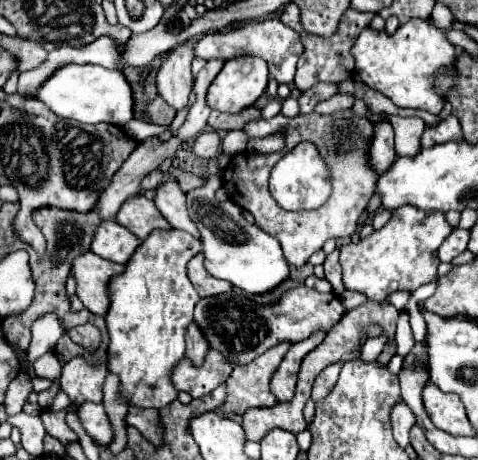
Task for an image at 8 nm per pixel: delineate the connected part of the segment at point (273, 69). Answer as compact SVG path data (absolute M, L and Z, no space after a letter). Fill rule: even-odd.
M269 18L263 22L247 22L241 28L229 28L229 30L217 30L203 34L195 44L195 54L199 58L211 60L211 58L235 58L235 56L259 56L269 64L271 78L275 78L279 84L291 84L295 76L295 64L303 52L303 44L299 34L285 26L279 18Z

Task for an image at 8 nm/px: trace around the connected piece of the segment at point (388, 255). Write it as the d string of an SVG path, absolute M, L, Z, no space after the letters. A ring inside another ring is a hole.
M411 206L397 208L381 230L375 230L359 244L351 242L339 248L345 288L361 292L369 300L387 300L387 296L395 290L413 292L419 286L433 282L439 266L437 250L451 230L453 228L441 212L421 212Z

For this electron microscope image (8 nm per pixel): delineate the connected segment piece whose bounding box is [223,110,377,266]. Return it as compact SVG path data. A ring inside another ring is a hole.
M349 110L337 112L337 114L317 114L311 112L307 116L295 116L295 118L285 118L285 116L275 116L273 120L251 120L245 124L245 132L249 138L257 136L267 136L271 132L277 132L279 128L287 126L287 144L281 152L275 154L259 154L259 152L239 152L235 158L229 162L225 168L223 180L225 180L225 190L229 192L229 198L239 204L241 208L249 210L255 218L255 224L265 230L267 234L273 234L281 248L287 264L291 266L303 266L309 256L317 250L323 248L323 244L331 238L341 240L353 236L357 228L357 220L363 214L369 198L373 196L373 188L377 182L377 174L369 168L367 164L367 144L373 136L371 122L363 116L355 116ZM309 140L317 144L321 154L325 156L329 168L331 168L331 182L333 182L333 194L331 198L313 212L285 212L269 194L267 190L267 180L271 174L271 168L277 164L279 158L283 158L295 144Z

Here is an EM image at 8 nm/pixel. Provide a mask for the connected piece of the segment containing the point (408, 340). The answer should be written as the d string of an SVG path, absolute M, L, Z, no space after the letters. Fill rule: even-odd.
M401 312L401 316L399 316L395 342L397 342L397 354L403 356L403 358L411 352L411 348L413 348L413 344L415 344L415 338L413 338L413 332L411 332L411 326L409 326L409 316L407 316L407 312Z

